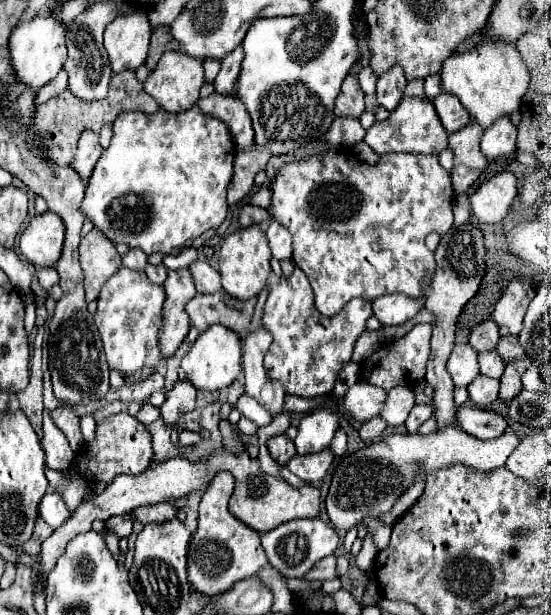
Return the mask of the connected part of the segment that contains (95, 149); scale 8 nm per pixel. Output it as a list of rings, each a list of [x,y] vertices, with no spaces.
[[[84,131],[80,141],[78,141],[78,151],[74,155],[74,161],[72,161],[72,169],[80,175],[80,179],[86,183],[92,175],[92,169],[98,161],[98,157],[102,155],[102,147],[98,143],[98,133],[94,131]]]

